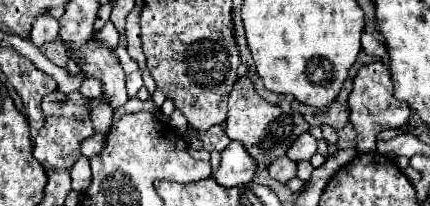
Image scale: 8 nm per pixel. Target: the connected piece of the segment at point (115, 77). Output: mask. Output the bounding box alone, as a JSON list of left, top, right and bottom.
[69,37,129,109]

